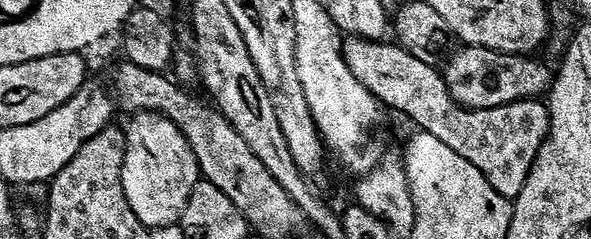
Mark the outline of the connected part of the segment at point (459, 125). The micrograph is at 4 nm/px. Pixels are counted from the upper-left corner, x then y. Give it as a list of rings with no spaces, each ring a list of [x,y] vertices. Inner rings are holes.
[[[447,87],[440,91],[440,136],[442,145],[450,145],[460,159],[470,161],[498,189],[503,199],[520,199],[522,189],[530,177],[532,167],[538,163],[540,150],[550,137],[552,117],[543,102],[524,99],[521,103],[511,103],[498,109],[478,109],[463,107]]]

